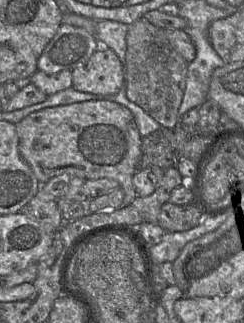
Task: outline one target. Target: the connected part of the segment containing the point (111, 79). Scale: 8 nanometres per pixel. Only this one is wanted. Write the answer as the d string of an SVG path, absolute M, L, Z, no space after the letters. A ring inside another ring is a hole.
M100 45L89 60L72 70L72 80L77 91L114 95L125 82L124 65L112 49Z

